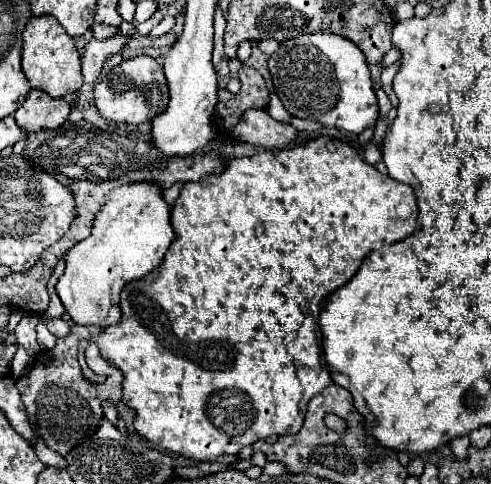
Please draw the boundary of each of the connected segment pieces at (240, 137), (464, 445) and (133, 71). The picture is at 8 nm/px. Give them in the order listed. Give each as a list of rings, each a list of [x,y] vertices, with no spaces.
[[[248,109],[240,121],[230,129],[228,137],[240,143],[252,143],[266,149],[284,147],[296,139],[296,129],[274,121],[268,111]]]
[[[468,435],[457,437],[449,443],[450,449],[454,456],[459,460],[465,460],[468,456],[468,447],[470,446],[470,438]]]
[[[148,55],[122,61],[120,65],[112,67],[94,87],[94,101],[98,113],[112,123],[140,125],[144,121],[152,121],[168,105],[168,85],[164,69]]]

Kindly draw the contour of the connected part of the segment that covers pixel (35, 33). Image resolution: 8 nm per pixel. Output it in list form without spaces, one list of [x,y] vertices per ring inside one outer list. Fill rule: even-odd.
[[[48,15],[32,17],[22,33],[22,73],[32,89],[42,89],[50,97],[74,95],[82,87],[80,53],[74,39],[62,29],[62,25]]]

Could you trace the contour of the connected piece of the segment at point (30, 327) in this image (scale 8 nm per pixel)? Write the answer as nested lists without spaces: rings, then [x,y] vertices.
[[[26,313],[22,317],[22,321],[18,323],[18,327],[14,329],[14,337],[18,339],[18,343],[24,345],[26,351],[34,353],[34,355],[38,355],[38,351],[40,351],[40,347],[36,343],[36,325],[38,325],[38,321],[40,321],[38,313]]]

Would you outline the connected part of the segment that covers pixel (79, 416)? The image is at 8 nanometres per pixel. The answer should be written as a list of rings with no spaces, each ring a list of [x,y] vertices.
[[[74,325],[70,335],[56,341],[54,349],[40,353],[32,363],[32,371],[16,383],[34,431],[44,439],[44,443],[52,451],[60,453],[62,457],[98,429],[104,417],[102,403],[110,401],[116,407],[116,403],[122,397],[122,375],[110,375],[110,381],[102,385],[90,385],[88,381],[82,379],[76,347],[80,339],[98,335],[100,331],[102,327],[98,325],[88,325],[88,327]]]

